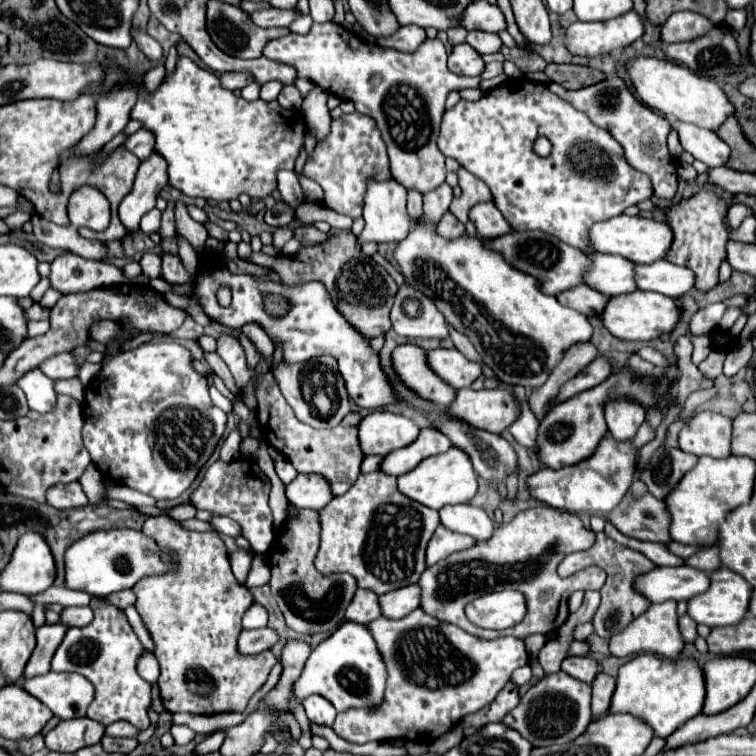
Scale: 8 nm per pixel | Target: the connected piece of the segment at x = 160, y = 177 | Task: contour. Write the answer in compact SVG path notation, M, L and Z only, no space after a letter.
M152 153L138 169L132 191L122 199L118 207L118 217L122 225L128 229L128 235L134 235L140 227L142 215L156 207L156 197L160 189L168 183L166 161Z

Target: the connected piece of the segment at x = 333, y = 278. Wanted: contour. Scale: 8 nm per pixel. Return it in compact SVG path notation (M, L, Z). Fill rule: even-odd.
M338 231L330 239L300 249L296 255L278 255L270 257L264 253L252 253L246 261L260 265L264 269L274 269L282 283L286 285L298 285L308 281L320 281L326 285L330 297L334 299L336 309L366 337L374 339L378 335L384 335L390 325L390 309L394 303L394 295L398 291L398 285L388 275L388 271L378 265L372 257L362 253L362 247L358 243L358 237L352 231Z

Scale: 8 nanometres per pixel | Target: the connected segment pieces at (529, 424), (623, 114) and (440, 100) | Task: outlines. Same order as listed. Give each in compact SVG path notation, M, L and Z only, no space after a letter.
M514 387L514 391L516 391L516 395L520 397L520 401L522 401L522 413L520 413L520 419L508 429L512 435L514 435L514 439L516 439L516 443L520 443L522 447L526 447L526 449L530 449L532 453L536 453L538 455L538 445L536 445L536 433L538 433L538 421L536 421L536 417L534 417L534 413L530 411L530 407L528 407L528 401L526 401L526 389L524 387Z
M618 77L606 79L602 83L596 83L596 85L578 89L578 91L564 89L562 85L556 85L556 83L550 83L548 89L552 93L556 93L558 97L566 99L578 111L586 113L598 127L606 129L624 147L628 163L634 169L650 175L656 197L660 197L660 199L672 199L674 197L676 187L678 187L678 163L674 163L674 157L668 153L668 147L666 147L670 123L662 115L652 111L650 107L642 105L632 95L632 91L624 85L622 79L618 79Z
M314 23L306 35L296 35L288 33L286 37L274 39L264 47L264 57L286 63L296 67L298 77L306 77L320 85L324 91L352 101L356 111L362 115L368 115L376 121L382 139L388 147L388 157L390 157L390 169L392 177L396 183L406 187L408 191L418 191L418 193L430 193L438 185L444 183L446 177L446 167L444 167L444 155L440 153L436 139L440 133L440 121L444 115L444 101L450 91L462 91L466 87L478 87L482 81L480 77L460 77L450 73L446 67L446 49L440 39L426 39L422 47L414 53L402 53L396 49L384 49L374 43L368 43L360 39L352 29L342 27L338 23Z

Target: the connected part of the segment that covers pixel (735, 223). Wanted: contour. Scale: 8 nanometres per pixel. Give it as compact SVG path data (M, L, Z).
M734 204L728 208L727 216L732 229L739 227L744 218L752 216L753 211L742 204Z

